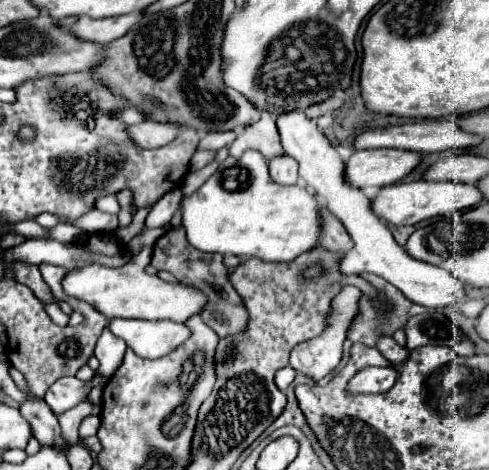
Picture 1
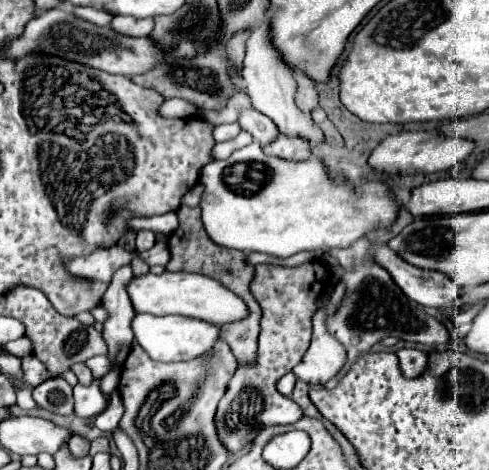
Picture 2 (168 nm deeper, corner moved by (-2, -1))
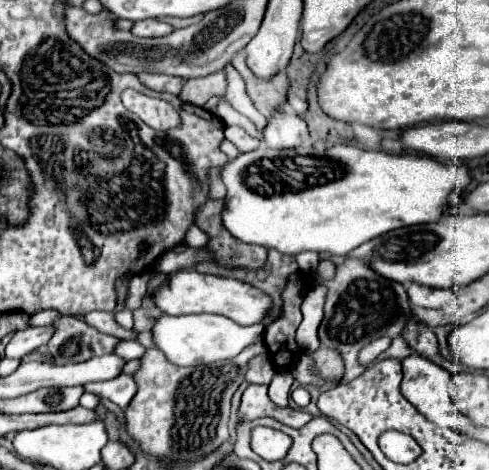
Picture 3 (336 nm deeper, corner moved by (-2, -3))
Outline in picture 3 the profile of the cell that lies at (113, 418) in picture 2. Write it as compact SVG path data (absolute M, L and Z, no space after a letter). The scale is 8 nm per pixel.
M121 374L109 382L88 383L84 385L84 390L85 392L99 394L125 409L137 392L137 384L135 384L131 374Z

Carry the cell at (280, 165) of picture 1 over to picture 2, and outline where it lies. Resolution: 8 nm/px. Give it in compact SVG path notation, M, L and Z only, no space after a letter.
M283 134L277 136L275 142L267 144L265 154L277 156L277 158L289 158L291 162L305 162L309 158L307 142L303 138L287 138Z

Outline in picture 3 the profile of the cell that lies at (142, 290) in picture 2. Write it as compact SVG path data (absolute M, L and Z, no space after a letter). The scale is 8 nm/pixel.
M181 270L181 272L169 274L165 284L153 294L153 300L165 314L201 314L201 312L223 314L241 326L263 322L263 318L273 308L271 296L267 296L257 286L251 286L235 278L199 274L195 270Z

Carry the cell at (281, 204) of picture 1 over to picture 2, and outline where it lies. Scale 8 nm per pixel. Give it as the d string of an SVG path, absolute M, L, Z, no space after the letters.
M259 142L235 150L227 160L213 160L201 170L205 186L201 222L207 236L225 248L289 258L301 250L343 248L367 232L389 226L397 204L385 184L355 180L355 186L333 186L319 160L287 162L267 156Z

